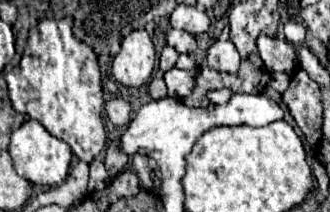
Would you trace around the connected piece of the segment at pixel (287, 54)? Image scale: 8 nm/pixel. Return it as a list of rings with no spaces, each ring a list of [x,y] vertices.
[[[263,36],[257,40],[257,46],[261,52],[261,60],[265,62],[269,72],[289,72],[295,68],[297,56],[293,44],[279,38]]]

